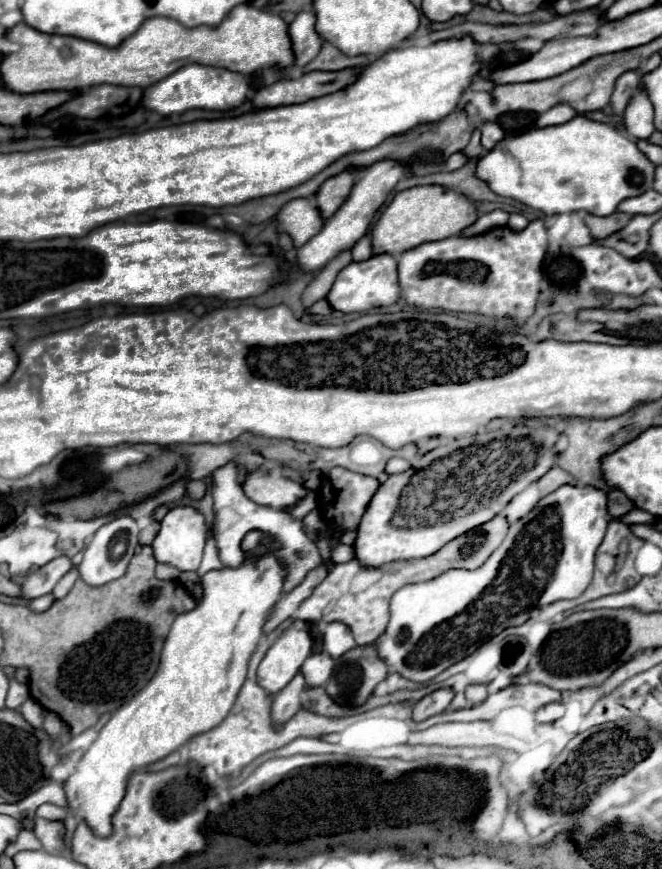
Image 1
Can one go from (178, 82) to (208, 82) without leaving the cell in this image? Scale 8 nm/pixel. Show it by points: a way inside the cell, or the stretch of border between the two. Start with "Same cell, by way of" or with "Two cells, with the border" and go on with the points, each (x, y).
Same cell, by way of (192, 74), (204, 89)

